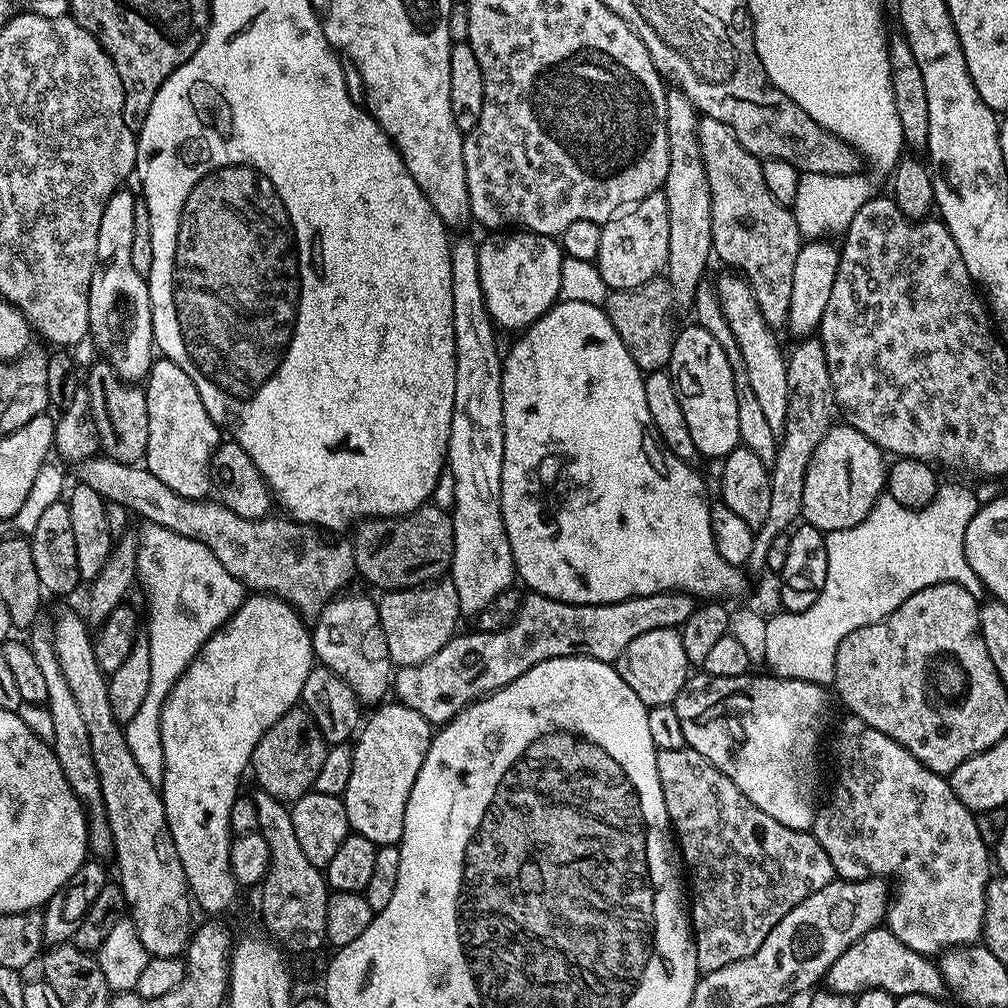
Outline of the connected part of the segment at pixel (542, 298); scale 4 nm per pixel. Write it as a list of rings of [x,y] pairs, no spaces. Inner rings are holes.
[[[496,230],[478,244],[476,257],[484,304],[501,329],[523,330],[557,303],[565,255],[553,237],[527,230]]]

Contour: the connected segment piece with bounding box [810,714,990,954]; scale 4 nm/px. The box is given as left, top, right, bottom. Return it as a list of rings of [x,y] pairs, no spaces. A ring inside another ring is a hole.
[[[851,714],[845,717],[832,740],[832,764],[836,767],[832,801],[815,809],[810,829],[822,850],[826,850],[833,873],[843,881],[858,882],[867,872],[874,876],[901,872],[904,884],[899,885],[898,892],[904,896],[904,908],[924,904],[924,928],[896,928],[893,933],[910,950],[934,954],[945,946],[977,943],[984,927],[990,848],[978,836],[974,813],[956,797],[951,783],[941,773],[931,772],[914,754],[862,722],[862,718]]]

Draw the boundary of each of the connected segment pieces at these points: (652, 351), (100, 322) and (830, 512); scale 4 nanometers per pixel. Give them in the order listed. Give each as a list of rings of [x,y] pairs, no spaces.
[[[657,278],[642,282],[642,286],[609,291],[608,298],[602,305],[618,338],[622,338],[622,346],[626,346],[630,358],[634,358],[636,365],[645,374],[659,372],[668,366],[673,341],[670,332],[668,336],[668,304],[670,305],[670,293],[667,283]]]
[[[127,190],[116,192],[106,202],[102,226],[98,226],[96,273],[92,275],[88,299],[88,336],[96,343],[106,363],[124,382],[140,382],[152,369],[152,303],[145,276],[138,274],[130,262],[130,246],[134,246],[134,206],[137,197]]]
[[[847,422],[829,427],[808,459],[802,486],[803,519],[821,532],[837,532],[857,524],[876,504],[886,486],[885,453]]]

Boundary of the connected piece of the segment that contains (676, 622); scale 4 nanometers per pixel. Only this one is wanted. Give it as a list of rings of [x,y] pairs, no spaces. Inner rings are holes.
[[[529,591],[524,597],[524,604],[513,623],[498,632],[475,630],[469,636],[457,634],[453,636],[434,658],[426,658],[426,662],[414,666],[400,666],[394,672],[394,696],[399,703],[412,711],[422,714],[429,724],[443,726],[458,715],[469,704],[497,692],[506,687],[514,678],[526,674],[538,662],[546,662],[550,658],[566,658],[567,656],[585,656],[591,660],[600,660],[603,664],[612,664],[623,654],[626,646],[638,638],[638,634],[646,634],[646,630],[658,628],[679,629],[681,624],[690,618],[690,614],[698,606],[697,601],[686,592],[659,592],[649,596],[635,596],[613,604],[567,604],[540,592]]]

